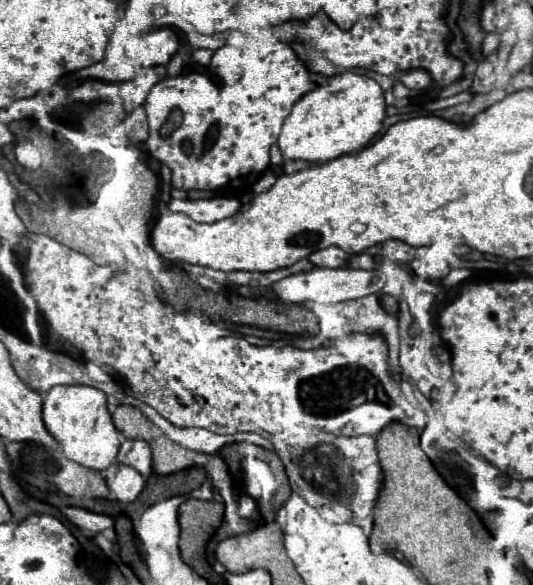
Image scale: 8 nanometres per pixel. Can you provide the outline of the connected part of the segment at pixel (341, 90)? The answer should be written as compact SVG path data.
M342 72L326 78L324 84L302 96L286 118L278 144L288 160L330 162L338 156L362 150L382 130L386 116L384 90L364 74Z

